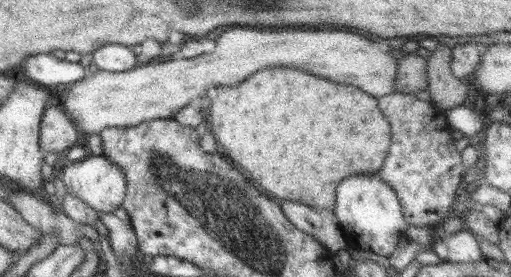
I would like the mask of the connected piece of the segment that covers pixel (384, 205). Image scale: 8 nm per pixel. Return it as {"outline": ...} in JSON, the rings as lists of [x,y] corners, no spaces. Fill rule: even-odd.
{"outline":[[[377,172],[342,179],[335,187],[335,206],[332,212],[353,250],[367,250],[384,257],[394,251],[408,226],[396,194],[380,179]]]}

